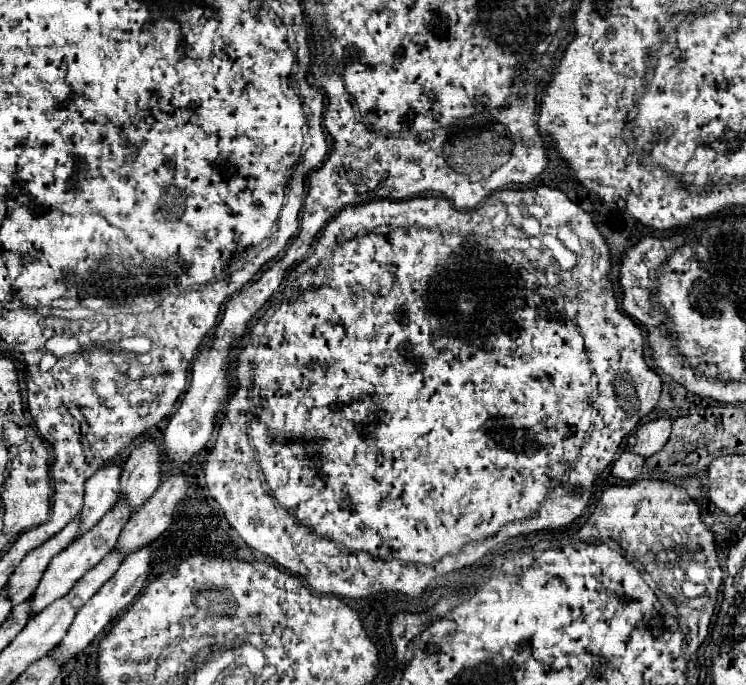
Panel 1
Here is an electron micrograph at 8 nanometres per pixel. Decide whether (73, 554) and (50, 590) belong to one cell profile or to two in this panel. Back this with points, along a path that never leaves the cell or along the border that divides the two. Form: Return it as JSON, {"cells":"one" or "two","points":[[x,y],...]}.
{"cells":"one","points":[[49,583]]}

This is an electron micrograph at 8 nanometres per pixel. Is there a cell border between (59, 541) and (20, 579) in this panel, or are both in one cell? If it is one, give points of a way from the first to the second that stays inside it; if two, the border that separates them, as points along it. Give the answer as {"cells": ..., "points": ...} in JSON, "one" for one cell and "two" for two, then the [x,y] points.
{"cells":"one","points":[[41,564]]}

